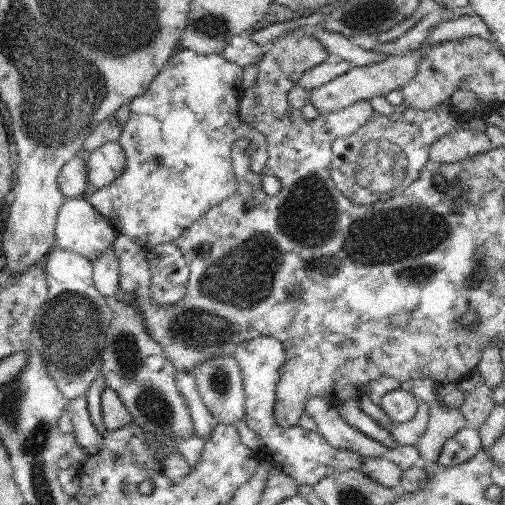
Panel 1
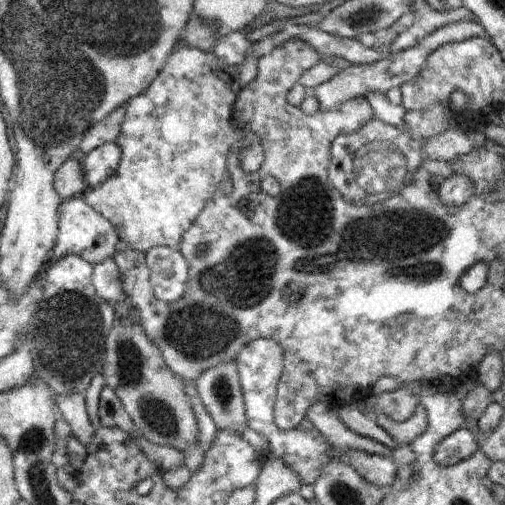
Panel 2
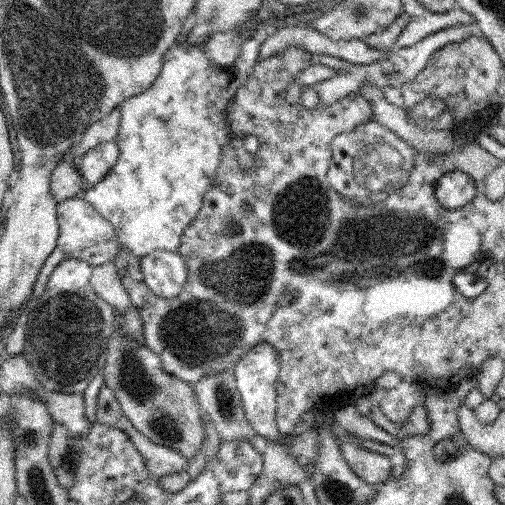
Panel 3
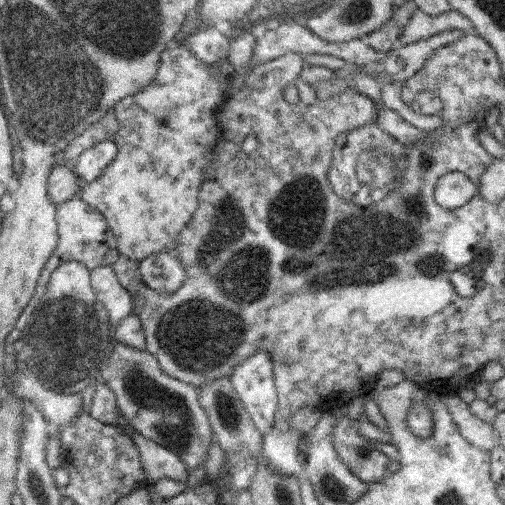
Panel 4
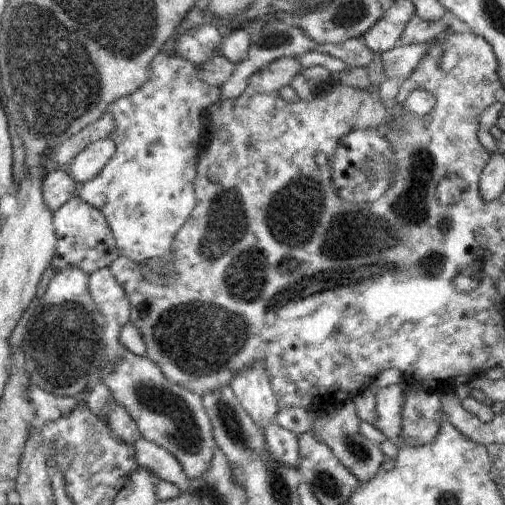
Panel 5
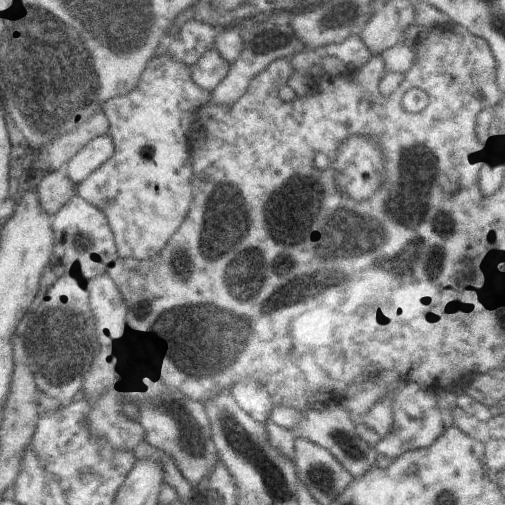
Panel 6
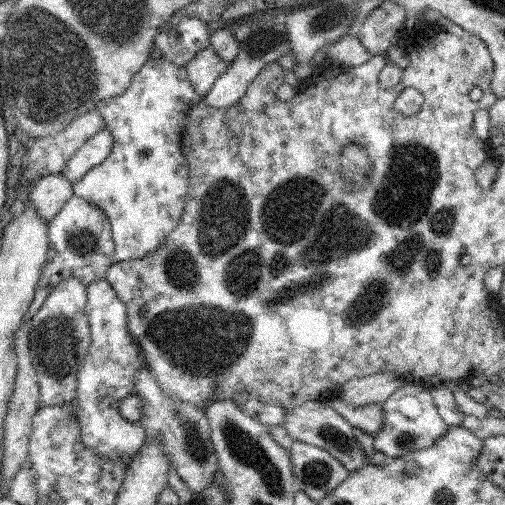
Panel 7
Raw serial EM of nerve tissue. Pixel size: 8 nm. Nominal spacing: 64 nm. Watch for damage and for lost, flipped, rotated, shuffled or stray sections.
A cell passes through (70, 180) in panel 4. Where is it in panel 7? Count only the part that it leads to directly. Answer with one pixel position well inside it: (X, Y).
(50, 195)

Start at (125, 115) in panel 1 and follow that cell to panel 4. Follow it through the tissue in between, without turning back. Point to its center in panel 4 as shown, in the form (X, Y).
(104, 131)

